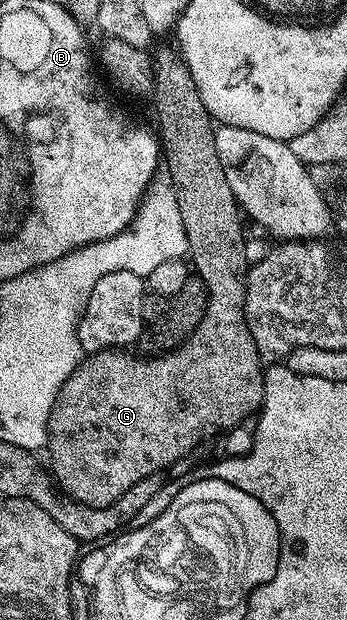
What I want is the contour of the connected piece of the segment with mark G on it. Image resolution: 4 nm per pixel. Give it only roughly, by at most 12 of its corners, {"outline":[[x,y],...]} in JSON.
{"outline":[[180,52],[155,133],[209,292],[172,353],[86,356],[49,420],[93,508],[260,410],[245,233]]}

